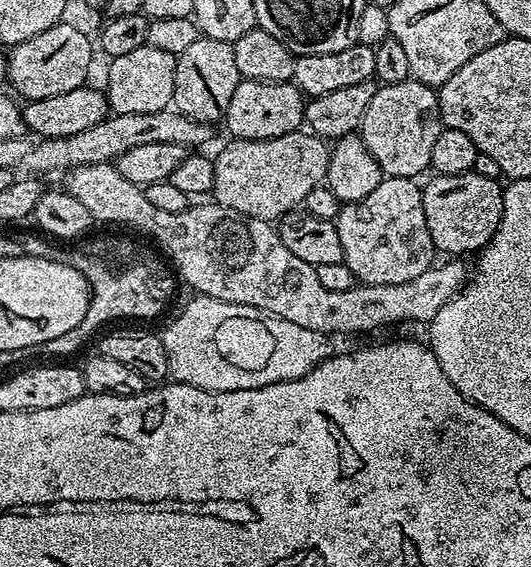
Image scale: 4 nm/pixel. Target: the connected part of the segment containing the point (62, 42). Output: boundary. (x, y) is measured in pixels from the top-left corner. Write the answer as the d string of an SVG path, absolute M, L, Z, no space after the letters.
M69 22L50 26L42 34L34 34L21 44L11 45L7 53L7 83L16 87L15 95L25 101L51 98L54 94L66 94L66 90L85 87L86 68L94 51L94 44L80 28Z

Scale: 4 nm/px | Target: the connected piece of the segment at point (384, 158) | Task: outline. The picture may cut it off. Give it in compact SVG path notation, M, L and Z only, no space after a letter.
M414 79L399 81L396 84L384 84L377 87L370 106L362 118L358 135L374 154L374 162L389 176L419 177L419 172L428 172L430 168L430 150L441 130L440 98L437 89Z

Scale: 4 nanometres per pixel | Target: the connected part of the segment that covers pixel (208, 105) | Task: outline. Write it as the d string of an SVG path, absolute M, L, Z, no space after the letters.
M201 38L176 57L171 107L190 118L201 120L203 124L215 125L223 121L226 106L230 106L230 98L241 79L238 66L234 63L232 44L226 40Z

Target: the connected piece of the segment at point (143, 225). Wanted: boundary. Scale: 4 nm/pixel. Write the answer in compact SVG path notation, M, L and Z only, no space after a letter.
M112 162L70 168L63 180L63 191L78 198L78 202L82 202L86 210L90 210L93 221L105 220L108 224L129 224L130 227L153 236L160 243L159 251L170 261L175 275L183 283L189 284L196 294L218 298L222 302L231 304L254 306L271 316L286 318L286 322L306 326L306 330L325 334L370 332L386 324L404 324L407 320L427 325L434 318L434 314L438 314L438 310L446 306L446 302L450 302L463 290L470 275L469 269L464 269L463 259L448 258L445 259L448 260L445 264L437 263L427 268L422 274L418 274L418 278L410 278L410 282L398 282L390 286L357 283L356 287L350 290L331 292L326 290L326 286L322 286L322 282L318 279L316 265L302 262L302 258L295 256L282 242L279 231L267 220L243 216L215 202L209 204L196 202L178 214L170 214L167 210L154 210L154 205L146 198L143 187L127 181L119 173L117 165Z

